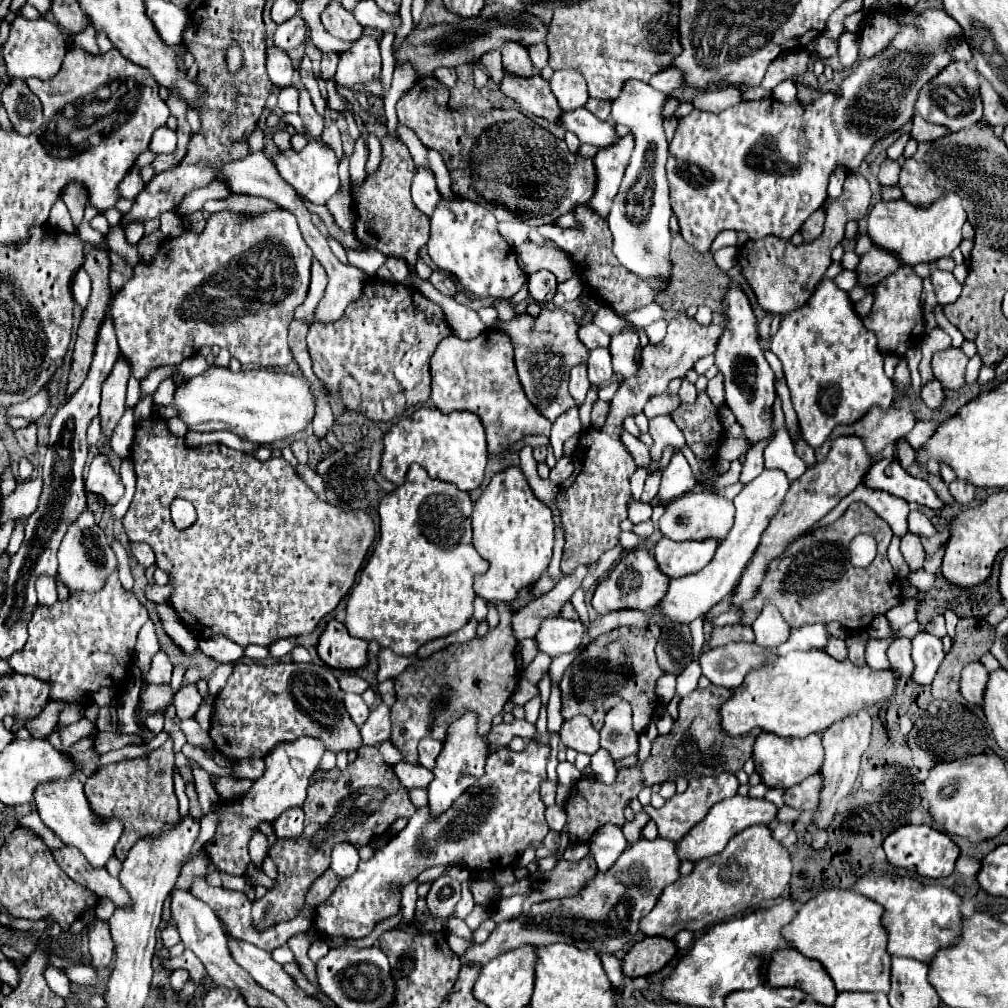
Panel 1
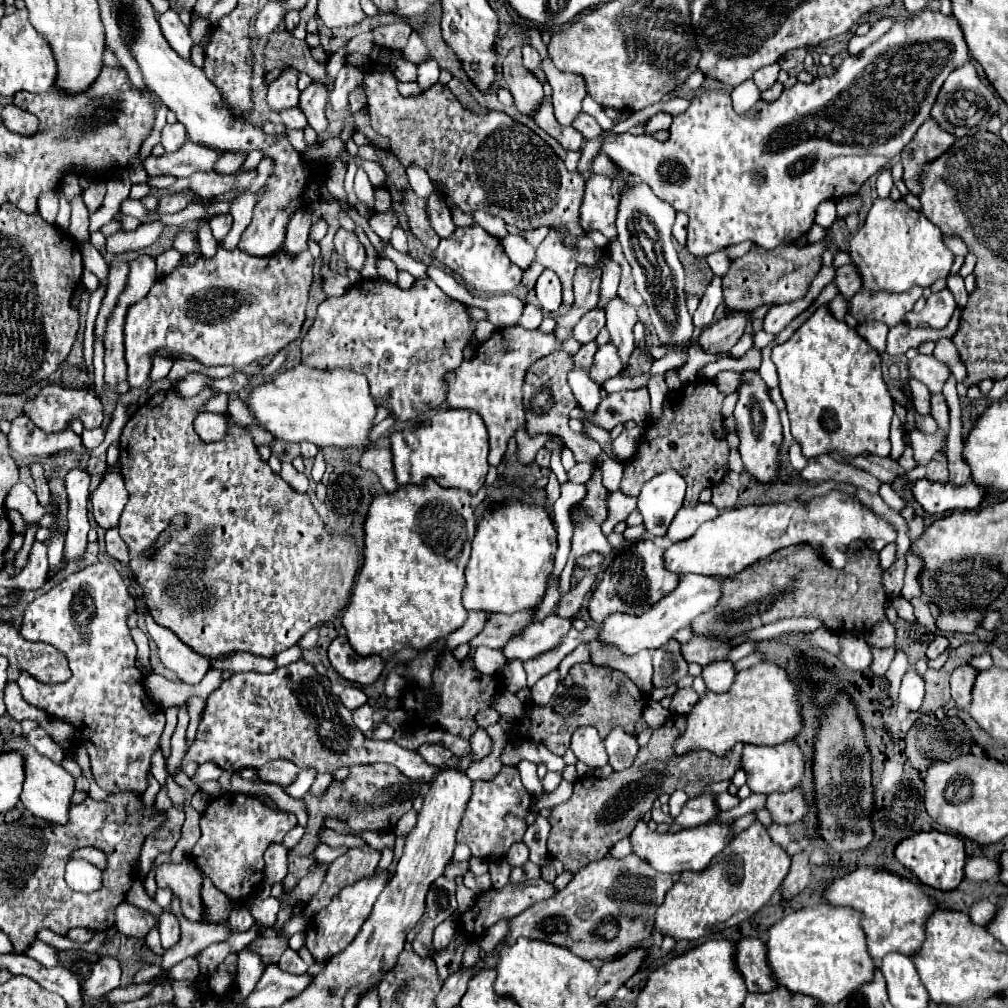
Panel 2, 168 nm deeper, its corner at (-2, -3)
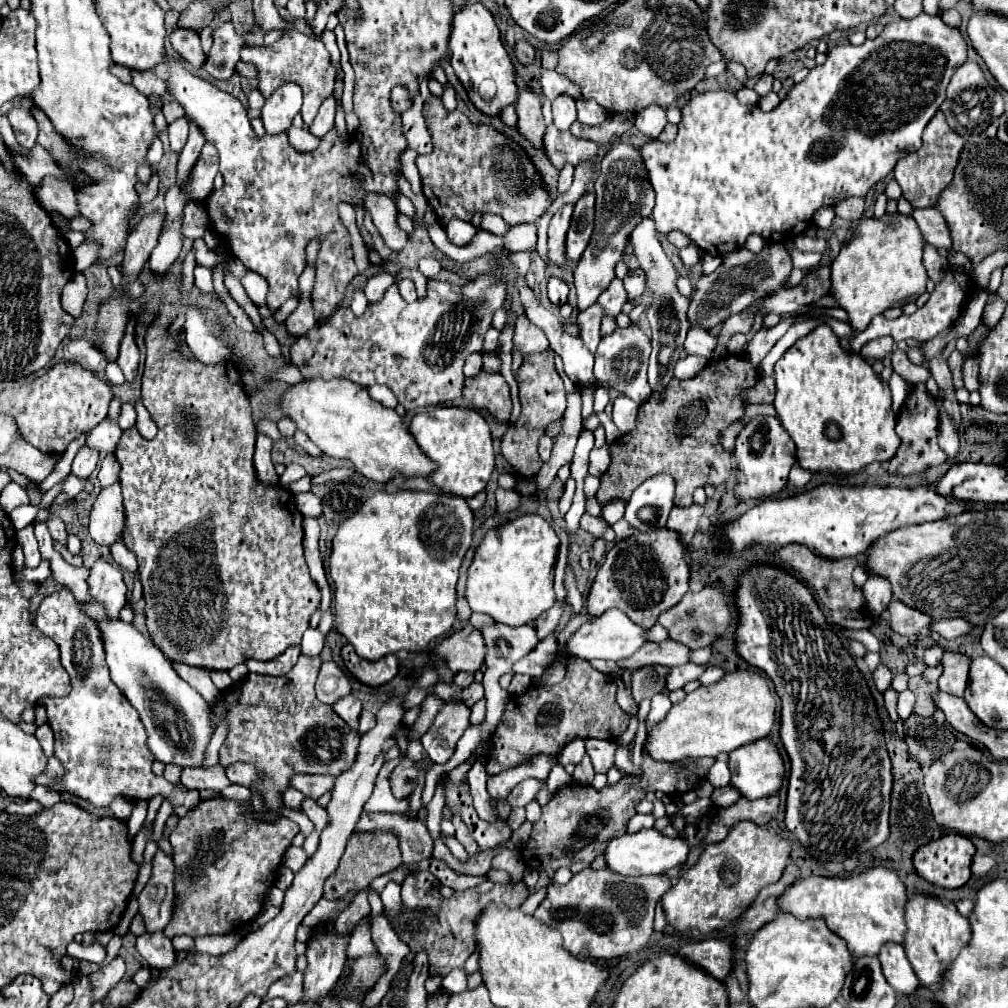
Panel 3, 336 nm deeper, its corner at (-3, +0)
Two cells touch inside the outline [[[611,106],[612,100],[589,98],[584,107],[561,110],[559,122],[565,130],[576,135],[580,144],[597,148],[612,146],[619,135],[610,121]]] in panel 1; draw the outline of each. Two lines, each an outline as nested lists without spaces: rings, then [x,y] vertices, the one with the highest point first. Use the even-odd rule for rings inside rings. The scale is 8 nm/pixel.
[[[589,98],[586,109],[589,109],[601,121],[610,120],[612,100]]]
[[[585,106],[572,111],[561,110],[559,122],[565,130],[576,135],[580,144],[597,148],[612,146],[619,136],[610,120],[601,121]]]

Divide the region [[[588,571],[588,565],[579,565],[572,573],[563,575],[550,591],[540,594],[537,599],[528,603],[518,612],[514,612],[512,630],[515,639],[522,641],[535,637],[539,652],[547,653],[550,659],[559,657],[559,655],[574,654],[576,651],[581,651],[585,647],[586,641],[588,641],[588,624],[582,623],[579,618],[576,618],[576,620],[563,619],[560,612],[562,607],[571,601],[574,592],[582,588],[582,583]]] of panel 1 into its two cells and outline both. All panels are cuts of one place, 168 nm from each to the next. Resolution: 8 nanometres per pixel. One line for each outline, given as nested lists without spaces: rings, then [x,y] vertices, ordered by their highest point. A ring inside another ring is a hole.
[[[579,565],[572,573],[563,575],[550,591],[540,594],[537,599],[514,612],[512,630],[515,639],[522,641],[535,637],[542,622],[548,618],[559,617],[562,607],[571,601],[577,589],[582,588],[588,571],[588,565]]]
[[[559,616],[542,622],[535,638],[539,652],[547,653],[553,659],[559,655],[581,651],[588,641],[587,636],[588,624],[582,623],[579,618],[567,620]]]

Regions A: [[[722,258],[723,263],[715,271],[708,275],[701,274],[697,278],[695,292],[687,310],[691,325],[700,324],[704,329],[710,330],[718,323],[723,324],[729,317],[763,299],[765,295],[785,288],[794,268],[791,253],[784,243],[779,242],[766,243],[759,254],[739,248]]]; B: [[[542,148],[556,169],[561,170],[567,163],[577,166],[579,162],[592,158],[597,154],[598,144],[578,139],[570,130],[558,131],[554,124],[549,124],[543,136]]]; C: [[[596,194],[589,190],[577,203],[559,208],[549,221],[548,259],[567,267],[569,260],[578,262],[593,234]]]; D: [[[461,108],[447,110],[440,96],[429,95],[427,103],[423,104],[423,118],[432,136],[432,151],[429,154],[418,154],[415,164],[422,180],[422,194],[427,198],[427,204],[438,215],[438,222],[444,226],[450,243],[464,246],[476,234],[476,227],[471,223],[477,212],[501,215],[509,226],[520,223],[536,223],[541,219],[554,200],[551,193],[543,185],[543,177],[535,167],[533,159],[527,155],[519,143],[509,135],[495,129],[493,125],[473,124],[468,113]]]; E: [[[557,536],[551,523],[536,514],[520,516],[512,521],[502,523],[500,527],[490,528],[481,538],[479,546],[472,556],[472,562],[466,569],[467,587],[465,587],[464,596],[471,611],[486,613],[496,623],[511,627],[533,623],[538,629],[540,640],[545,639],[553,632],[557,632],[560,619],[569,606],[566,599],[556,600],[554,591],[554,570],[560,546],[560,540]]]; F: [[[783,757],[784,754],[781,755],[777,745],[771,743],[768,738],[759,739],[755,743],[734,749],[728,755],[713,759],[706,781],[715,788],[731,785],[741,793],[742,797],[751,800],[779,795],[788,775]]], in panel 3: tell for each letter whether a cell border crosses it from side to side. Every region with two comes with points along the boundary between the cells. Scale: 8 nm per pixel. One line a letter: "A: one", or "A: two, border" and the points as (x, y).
A: one
B: one
C: two, border (574, 204), (565, 240), (565, 253), (569, 259)
D: two, border (470, 222), (462, 218), (453, 217), (444, 226)
E: two, border (556, 600), (544, 611), (532, 622)
F: two, border (727, 755), (728, 769), (731, 773), (730, 784)

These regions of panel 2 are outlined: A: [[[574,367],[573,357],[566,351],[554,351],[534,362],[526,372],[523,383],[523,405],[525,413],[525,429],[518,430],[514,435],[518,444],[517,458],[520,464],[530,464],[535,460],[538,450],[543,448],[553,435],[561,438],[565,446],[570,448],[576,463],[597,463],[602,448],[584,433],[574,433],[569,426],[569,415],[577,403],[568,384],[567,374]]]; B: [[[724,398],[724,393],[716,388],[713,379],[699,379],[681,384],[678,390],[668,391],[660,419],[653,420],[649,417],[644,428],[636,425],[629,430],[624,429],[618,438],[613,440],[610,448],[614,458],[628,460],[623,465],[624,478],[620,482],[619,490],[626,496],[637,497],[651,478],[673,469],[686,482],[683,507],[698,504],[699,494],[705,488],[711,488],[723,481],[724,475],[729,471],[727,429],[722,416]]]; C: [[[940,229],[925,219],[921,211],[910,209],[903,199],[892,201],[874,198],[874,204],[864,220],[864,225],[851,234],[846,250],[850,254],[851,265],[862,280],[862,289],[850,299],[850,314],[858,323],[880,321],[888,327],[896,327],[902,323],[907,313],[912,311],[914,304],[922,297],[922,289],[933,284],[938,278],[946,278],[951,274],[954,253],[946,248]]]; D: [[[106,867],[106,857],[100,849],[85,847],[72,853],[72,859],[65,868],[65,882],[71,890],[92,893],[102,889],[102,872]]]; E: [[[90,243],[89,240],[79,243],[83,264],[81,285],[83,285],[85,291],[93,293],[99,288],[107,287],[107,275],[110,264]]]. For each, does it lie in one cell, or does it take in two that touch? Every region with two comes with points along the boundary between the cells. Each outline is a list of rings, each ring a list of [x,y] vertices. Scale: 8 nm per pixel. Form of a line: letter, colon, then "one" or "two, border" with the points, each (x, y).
A: two, border (525, 429), (531, 436), (539, 433), (551, 436)
B: two, border (644, 428), (637, 441), (635, 452), (627, 459)
C: two, border (862, 289), (870, 292), (900, 292), (907, 291), (914, 286), (918, 286), (921, 289)
D: two, border (72, 858), (85, 859), (102, 870)
E: two, border (83, 269), (87, 269), (98, 279), (100, 287)

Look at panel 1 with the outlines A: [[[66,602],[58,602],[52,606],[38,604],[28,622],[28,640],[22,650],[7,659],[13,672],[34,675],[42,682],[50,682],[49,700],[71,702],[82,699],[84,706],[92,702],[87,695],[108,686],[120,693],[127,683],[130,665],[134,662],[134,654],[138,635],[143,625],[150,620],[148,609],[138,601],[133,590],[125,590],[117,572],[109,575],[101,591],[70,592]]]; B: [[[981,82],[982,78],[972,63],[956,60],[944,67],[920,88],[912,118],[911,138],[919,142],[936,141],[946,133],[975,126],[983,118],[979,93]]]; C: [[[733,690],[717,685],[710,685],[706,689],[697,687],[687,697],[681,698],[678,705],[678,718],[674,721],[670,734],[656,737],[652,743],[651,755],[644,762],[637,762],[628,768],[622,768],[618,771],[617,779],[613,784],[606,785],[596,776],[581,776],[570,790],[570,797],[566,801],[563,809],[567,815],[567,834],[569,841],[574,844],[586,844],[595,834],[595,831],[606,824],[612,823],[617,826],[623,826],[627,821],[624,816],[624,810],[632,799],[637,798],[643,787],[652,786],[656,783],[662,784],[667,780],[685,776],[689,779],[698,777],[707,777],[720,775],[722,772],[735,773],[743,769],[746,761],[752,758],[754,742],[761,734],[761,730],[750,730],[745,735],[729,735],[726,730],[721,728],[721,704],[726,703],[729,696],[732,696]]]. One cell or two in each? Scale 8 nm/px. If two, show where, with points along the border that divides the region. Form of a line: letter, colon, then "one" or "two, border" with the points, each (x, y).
A: one
B: two, border (915, 114), (919, 114), (932, 123), (943, 125), (949, 131)
C: one

